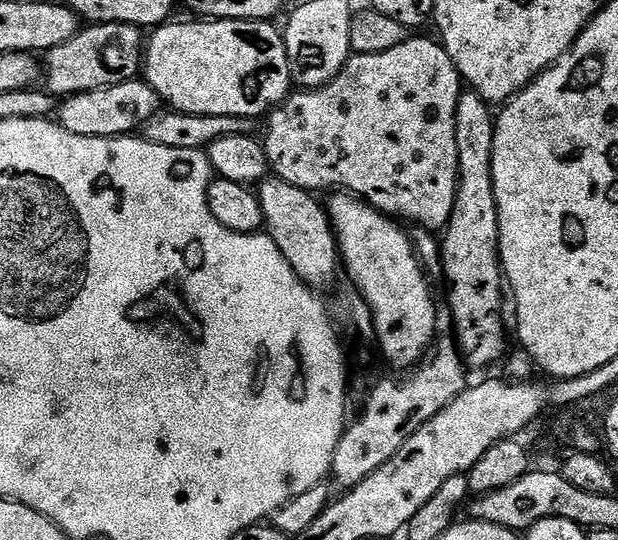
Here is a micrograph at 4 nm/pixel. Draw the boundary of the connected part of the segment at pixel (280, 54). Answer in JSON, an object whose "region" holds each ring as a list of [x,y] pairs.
{"region":[[[215,19],[212,21],[193,21],[197,23],[173,23],[166,22],[152,32],[153,36],[148,36],[143,56],[143,78],[145,82],[155,89],[162,104],[168,105],[172,110],[191,113],[192,115],[235,115],[238,119],[249,119],[253,115],[268,116],[274,107],[281,106],[291,94],[294,86],[293,70],[289,67],[289,58],[285,48],[285,37],[280,30],[277,31],[269,21],[258,21],[255,19]]]}

